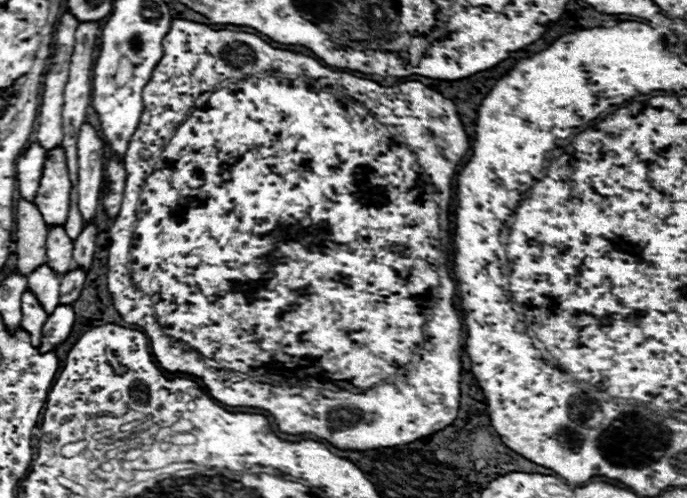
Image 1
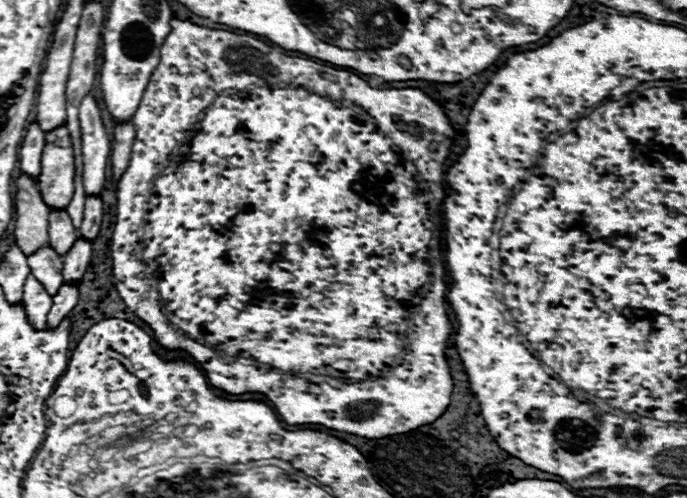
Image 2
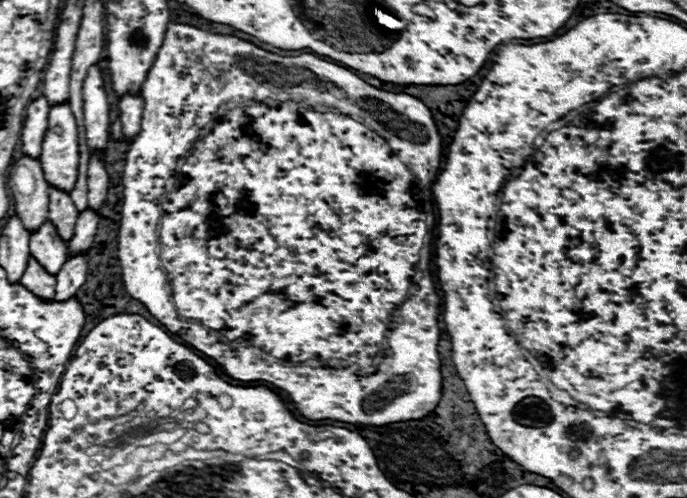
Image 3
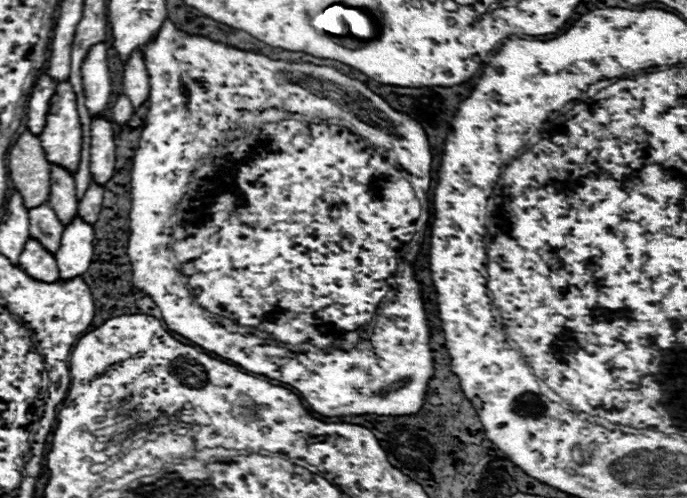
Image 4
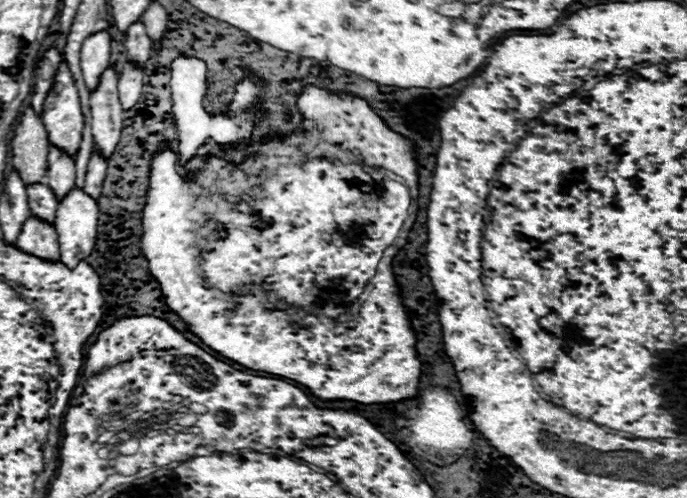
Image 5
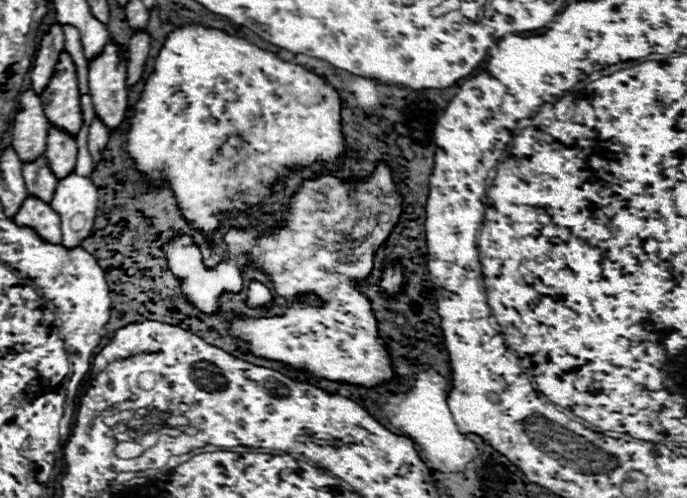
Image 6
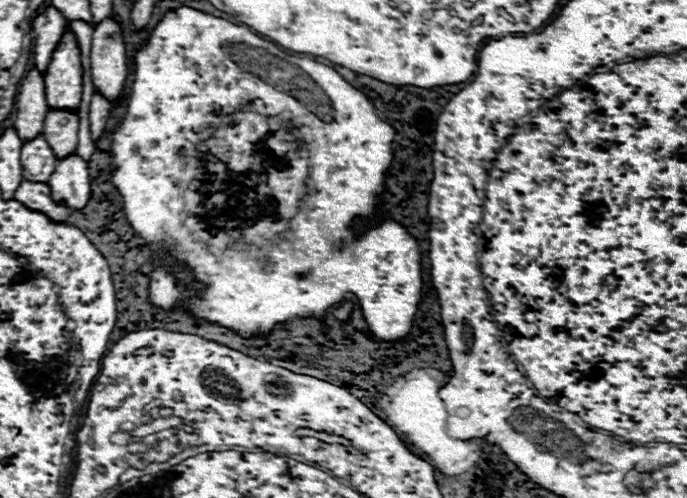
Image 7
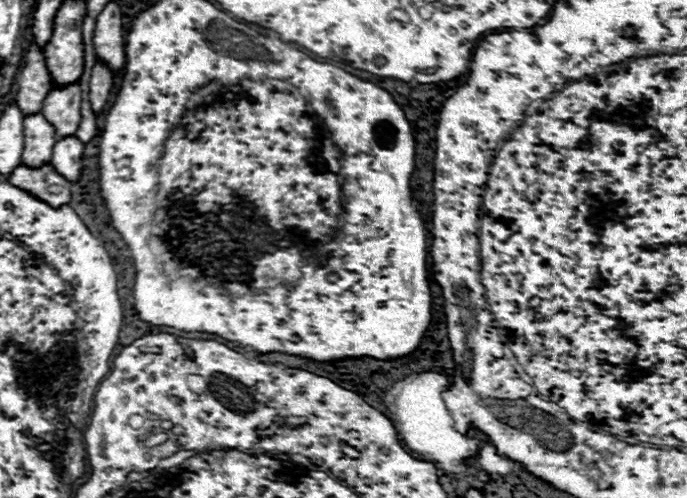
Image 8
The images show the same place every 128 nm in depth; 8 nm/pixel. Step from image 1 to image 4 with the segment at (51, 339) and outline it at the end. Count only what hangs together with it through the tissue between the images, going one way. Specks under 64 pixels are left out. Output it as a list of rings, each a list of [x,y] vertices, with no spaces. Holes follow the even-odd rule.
[[[76,214],[72,222],[64,226],[60,248],[56,252],[60,278],[84,274],[92,262],[92,254],[94,254],[94,226],[90,226]]]

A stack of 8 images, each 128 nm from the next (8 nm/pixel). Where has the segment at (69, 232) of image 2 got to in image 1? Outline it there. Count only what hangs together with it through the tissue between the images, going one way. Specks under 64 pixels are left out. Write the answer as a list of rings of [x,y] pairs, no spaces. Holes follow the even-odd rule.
[[[50,226],[48,228],[46,246],[48,246],[48,252],[46,252],[48,254],[48,264],[58,274],[66,274],[74,266],[74,260],[72,260],[74,242],[66,234],[64,226]]]

